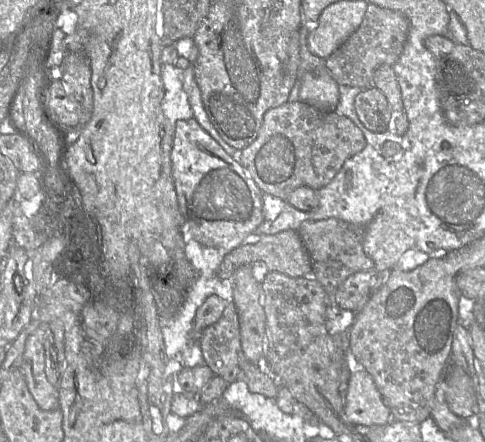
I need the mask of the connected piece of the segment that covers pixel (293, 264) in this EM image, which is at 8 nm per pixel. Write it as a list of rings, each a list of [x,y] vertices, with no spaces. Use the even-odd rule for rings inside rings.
[[[295,230],[251,237],[249,244],[242,244],[224,257],[217,269],[217,276],[222,280],[228,279],[240,267],[251,266],[257,261],[263,261],[271,272],[282,273],[290,277],[312,277],[313,269],[309,254],[300,235]]]

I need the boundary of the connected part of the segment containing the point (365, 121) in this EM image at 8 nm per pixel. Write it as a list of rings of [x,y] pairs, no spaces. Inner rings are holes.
[[[374,85],[356,96],[354,106],[359,120],[367,129],[376,133],[388,130],[393,109],[385,95]]]

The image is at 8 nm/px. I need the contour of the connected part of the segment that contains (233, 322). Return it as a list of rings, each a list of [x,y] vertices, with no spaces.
[[[233,302],[227,305],[216,323],[200,333],[198,344],[205,364],[214,375],[222,377],[229,384],[242,379],[249,362],[241,348],[239,318]]]

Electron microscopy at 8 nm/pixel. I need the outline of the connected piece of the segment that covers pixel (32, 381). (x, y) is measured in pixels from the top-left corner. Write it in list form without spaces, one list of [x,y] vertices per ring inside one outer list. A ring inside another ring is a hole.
[[[40,323],[28,336],[19,369],[27,387],[38,406],[44,411],[58,409],[59,389],[53,386],[45,373],[45,340],[48,339],[49,324]]]

